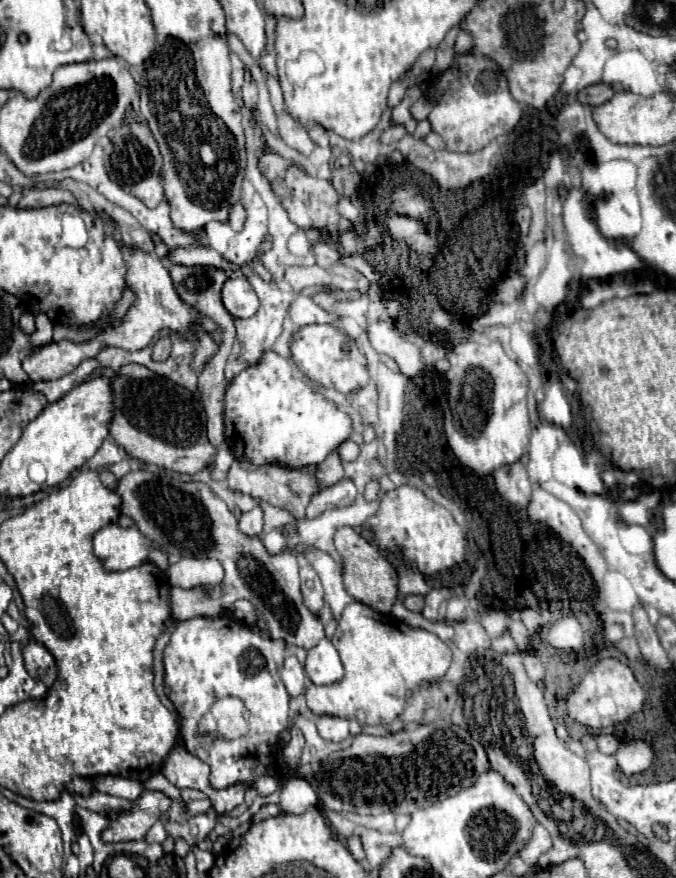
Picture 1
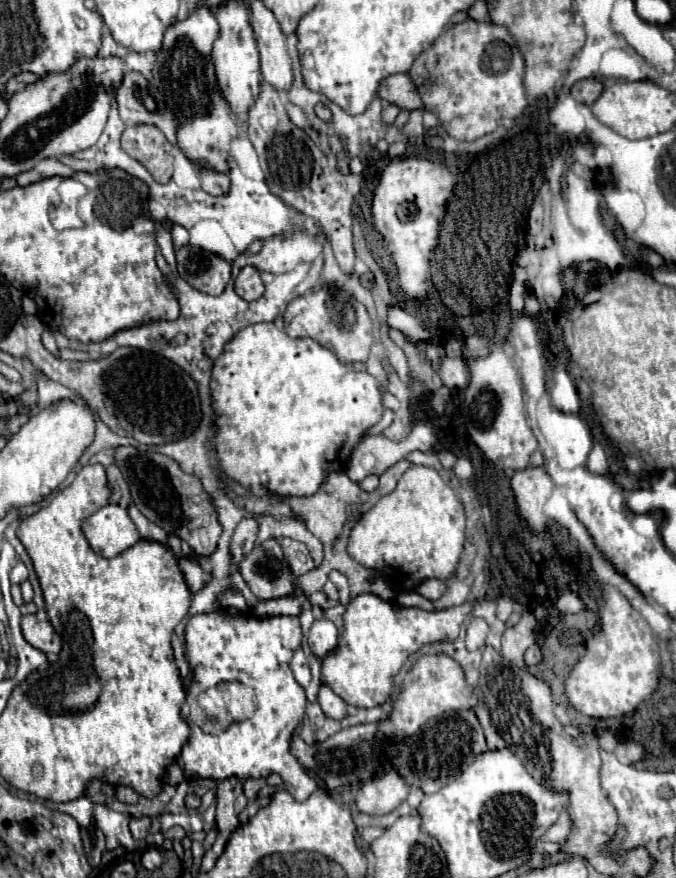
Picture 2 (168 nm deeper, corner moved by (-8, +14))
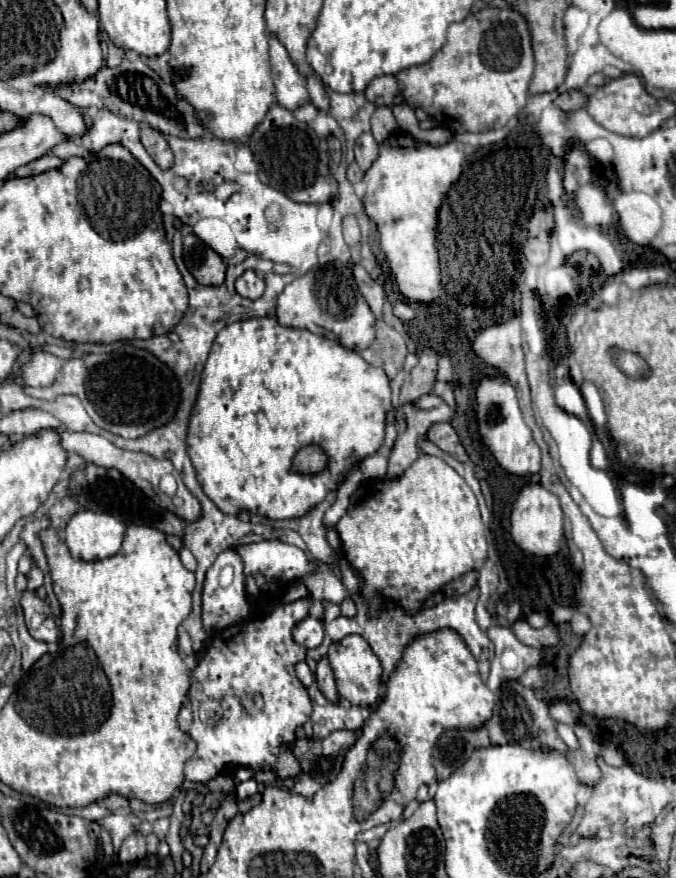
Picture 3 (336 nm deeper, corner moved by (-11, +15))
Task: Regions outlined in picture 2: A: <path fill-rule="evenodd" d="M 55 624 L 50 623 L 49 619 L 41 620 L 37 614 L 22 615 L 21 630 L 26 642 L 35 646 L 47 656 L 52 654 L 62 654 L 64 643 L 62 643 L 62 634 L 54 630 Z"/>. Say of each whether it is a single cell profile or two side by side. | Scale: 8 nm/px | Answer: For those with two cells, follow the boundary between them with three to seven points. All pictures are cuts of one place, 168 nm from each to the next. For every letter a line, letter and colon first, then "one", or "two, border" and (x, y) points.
A: one

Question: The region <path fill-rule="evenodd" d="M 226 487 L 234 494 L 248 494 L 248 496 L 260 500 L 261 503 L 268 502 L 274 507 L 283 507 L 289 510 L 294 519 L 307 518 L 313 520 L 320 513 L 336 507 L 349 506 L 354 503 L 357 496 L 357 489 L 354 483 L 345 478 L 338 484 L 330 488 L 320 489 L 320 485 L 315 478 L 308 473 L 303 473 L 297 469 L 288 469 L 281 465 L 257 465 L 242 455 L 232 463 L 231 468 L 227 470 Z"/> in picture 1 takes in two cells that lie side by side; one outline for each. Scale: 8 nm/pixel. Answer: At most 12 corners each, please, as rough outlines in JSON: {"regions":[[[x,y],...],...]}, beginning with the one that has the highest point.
{"regions":[[[242,455],[227,470],[234,494],[305,517],[320,485],[308,473],[257,465]],[[345,478],[319,490],[308,501],[305,517],[354,503],[357,489]]]}

